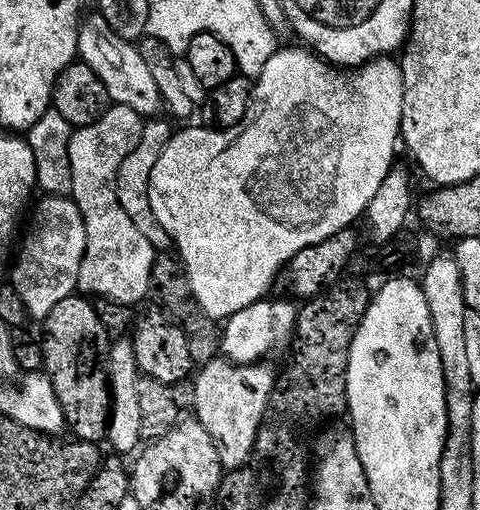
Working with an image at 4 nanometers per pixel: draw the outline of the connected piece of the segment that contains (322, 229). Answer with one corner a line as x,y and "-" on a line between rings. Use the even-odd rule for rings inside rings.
303,45
298,46
280,46
273,53
273,57
265,61
261,73
253,83
251,106
247,108
239,123
223,130
215,130
204,125
187,127
184,131
176,130
165,149
161,149
161,157
157,157
157,162
153,164
153,169
149,173
149,205
153,209
153,217
161,221
165,233
171,239
178,261
185,272
185,278
187,277
187,283
191,286
191,295
199,302
198,310
216,321
226,321
230,315
237,313
237,309
245,309
245,305
253,305
264,298
270,292
267,290
270,289
271,282
277,279
287,266
287,262
298,251
309,245
317,245
317,241
325,241
325,237
336,235
339,231
348,230
352,226
351,222
366,212
369,201
373,201
373,193
377,193
381,181
385,181
396,162
395,142
397,145
401,139
399,126
403,100
402,66
396,60
394,63
394,58
380,57
370,59
368,63
361,63
346,73
340,73
314,51

